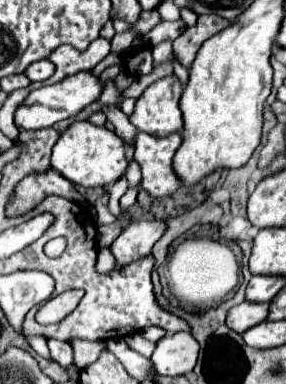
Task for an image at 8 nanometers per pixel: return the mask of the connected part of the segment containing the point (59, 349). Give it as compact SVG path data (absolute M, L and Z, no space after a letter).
M47 340L47 346L51 350L51 356L55 362L59 362L61 366L69 366L73 362L73 348L67 342L61 340Z

